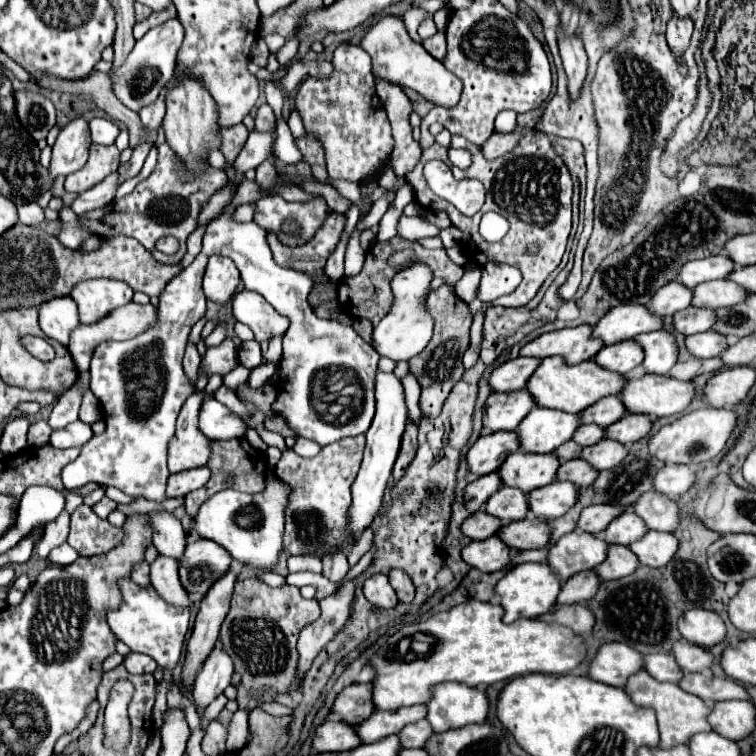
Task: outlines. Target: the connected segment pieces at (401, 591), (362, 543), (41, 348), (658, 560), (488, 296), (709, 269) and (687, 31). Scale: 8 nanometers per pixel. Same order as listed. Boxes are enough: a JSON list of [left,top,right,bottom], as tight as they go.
[[388,568,414,602],[348,528,372,568],[24,336,54,360],[628,530,678,568],[476,264,522,302],[676,254,732,288],[666,14,692,58]]

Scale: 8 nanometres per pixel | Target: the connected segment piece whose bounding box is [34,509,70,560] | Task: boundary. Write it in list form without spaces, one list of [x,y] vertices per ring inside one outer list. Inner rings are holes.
[[[64,509],[54,521],[46,524],[46,534],[34,546],[34,554],[46,560],[54,546],[60,546],[62,542],[66,542],[70,531],[69,527],[70,514]]]

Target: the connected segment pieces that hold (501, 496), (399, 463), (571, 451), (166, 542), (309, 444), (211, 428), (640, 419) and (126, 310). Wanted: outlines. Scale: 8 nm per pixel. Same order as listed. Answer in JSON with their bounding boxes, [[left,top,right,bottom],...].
[[484,486,528,524],[392,420,418,480],[554,442,580,462],[150,512,186,560],[292,440,322,458],[198,398,246,440],[606,414,652,444],[67,302,156,378]]

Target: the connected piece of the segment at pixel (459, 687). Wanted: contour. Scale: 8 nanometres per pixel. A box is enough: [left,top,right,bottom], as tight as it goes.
[426,682,488,732]

